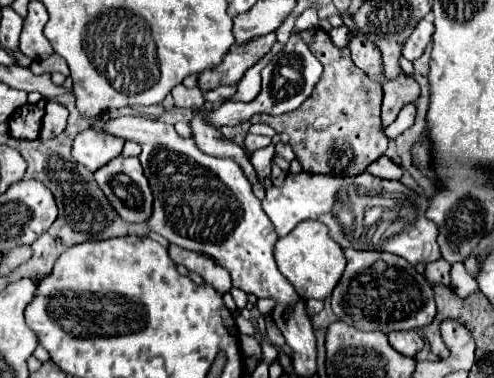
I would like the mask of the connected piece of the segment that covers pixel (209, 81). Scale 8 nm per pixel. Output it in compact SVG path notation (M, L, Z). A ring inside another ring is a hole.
M266 34L262 38L254 38L244 44L234 44L226 54L226 60L222 60L218 68L198 74L198 88L206 92L218 86L236 86L244 76L244 72L252 68L264 54L270 52L274 42L276 42L276 36Z

